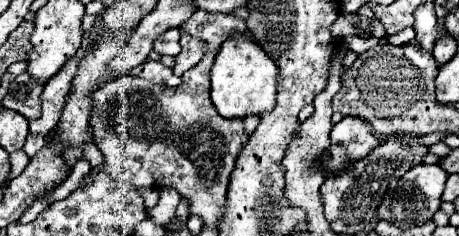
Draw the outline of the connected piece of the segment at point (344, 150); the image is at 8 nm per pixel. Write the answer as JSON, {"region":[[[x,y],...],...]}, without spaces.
{"region":[[[354,116],[342,118],[332,128],[330,140],[330,156],[326,156],[322,162],[322,166],[330,168],[330,172],[344,170],[344,164],[364,158],[370,150],[374,150],[380,144],[372,128],[364,124],[364,120]]]}

